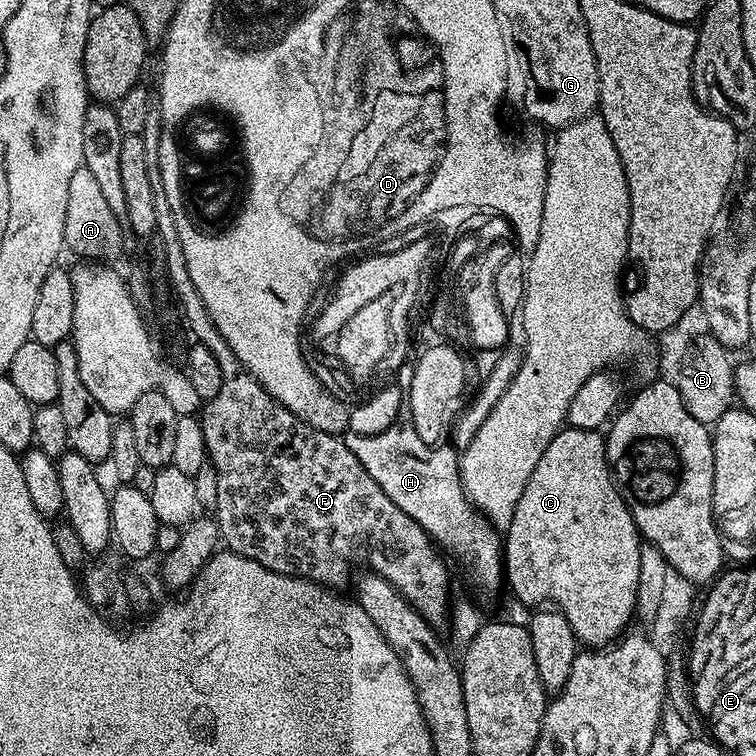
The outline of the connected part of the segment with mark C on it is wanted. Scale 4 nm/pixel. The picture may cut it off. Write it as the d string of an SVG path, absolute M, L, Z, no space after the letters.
M565 426L557 432L556 437L542 450L542 458L538 458L538 466L534 466L534 474L530 474L530 482L522 490L522 498L518 498L518 506L514 506L514 518L510 518L510 526L502 540L504 554L504 567L506 569L507 587L512 587L512 592L524 604L532 606L551 606L560 612L570 622L577 641L584 646L603 646L615 641L633 623L636 610L636 595L638 594L639 550L642 537L636 528L634 518L620 497L620 490L612 478L612 470L608 467L608 446L605 437L596 430L582 430Z

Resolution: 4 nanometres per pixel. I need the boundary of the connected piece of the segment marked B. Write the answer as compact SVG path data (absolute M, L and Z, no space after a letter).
M663 332L660 340L659 377L670 382L680 393L682 404L694 418L705 426L715 422L733 405L735 401L735 367L730 362L729 351L709 332L702 332L681 344L674 350L672 332Z

